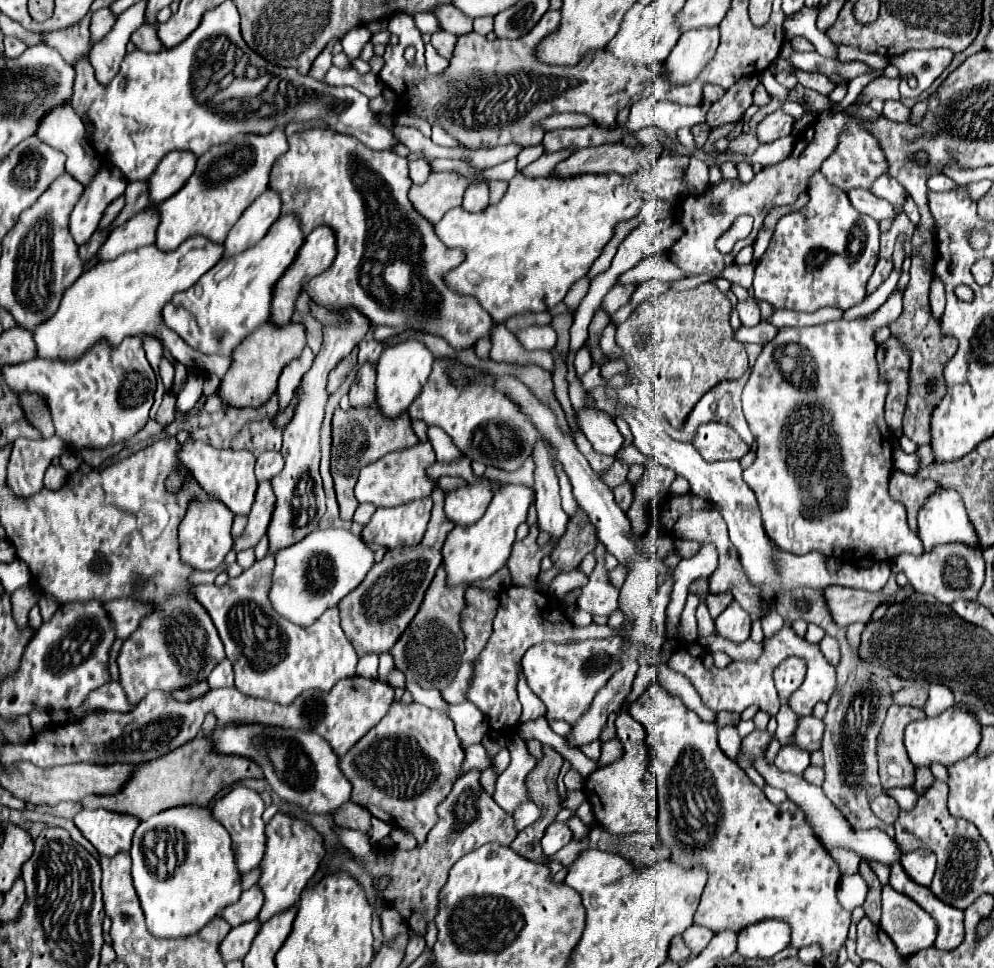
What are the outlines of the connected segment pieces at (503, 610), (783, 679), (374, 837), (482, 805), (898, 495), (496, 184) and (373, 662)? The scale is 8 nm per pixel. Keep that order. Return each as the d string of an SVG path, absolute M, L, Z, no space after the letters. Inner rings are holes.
M511 586L509 590L499 594L499 608L493 622L493 634L489 642L485 644L483 652L475 660L473 668L473 680L469 684L469 694L465 698L473 702L487 718L487 724L493 732L503 734L507 722L519 722L521 718L521 704L517 698L517 680L519 680L519 664L521 656L527 652L527 648L553 640L553 642L569 642L575 638L589 640L589 638L607 638L613 634L621 634L621 630L611 630L609 626L597 626L589 624L585 628L579 628L571 624L571 620L565 616L565 610L561 604L557 604L553 598L547 598L545 594L525 588L525 586Z
M789 657L774 670L773 678L780 700L787 702L787 698L801 686L806 669L807 664L804 659Z
M373 818L371 822L373 822L373 826L371 826L371 830L369 830L367 834L369 834L371 842L375 842L375 844L377 844L379 840L383 840L383 838L391 832L391 828L393 828L393 826L389 826L389 824L385 824L383 820L377 820L377 818Z
M469 772L463 778L459 778L453 784L453 790L449 792L449 796L439 804L437 814L439 814L439 822L427 834L425 844L413 848L411 852L385 850L383 854L383 850L379 850L379 856L373 864L365 864L363 860L357 858L359 866L373 878L377 896L379 896L379 880L383 876L389 878L387 888L381 892L381 896L387 904L391 904L391 908L395 908L403 916L403 920L417 936L427 934L427 924L437 914L439 890L447 882L447 874L459 858L463 858L465 854L477 850L487 842L509 846L513 838L517 838L517 830L511 814L499 808L495 800L481 788L479 772Z
M895 472L891 476L889 492L895 500L905 504L909 528L913 532L917 532L917 512L919 512L919 508L923 506L925 498L929 494L933 494L937 488L939 488L939 484L933 482L933 480L919 480L919 478L913 478L909 474L903 474L903 472Z
M493 180L493 182L489 182L489 198L491 198L491 202L499 202L501 200L501 196L507 192L507 182L503 182L503 180Z
M367 654L367 656L359 658L357 674L365 676L365 678L377 678L377 654Z

